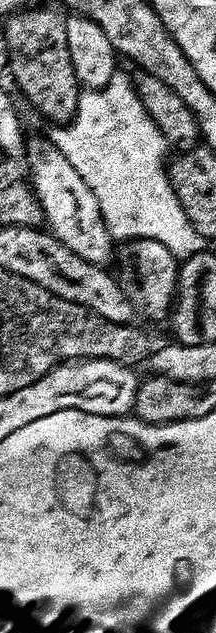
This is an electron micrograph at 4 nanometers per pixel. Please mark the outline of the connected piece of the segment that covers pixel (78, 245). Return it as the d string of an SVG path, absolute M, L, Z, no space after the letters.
M50 139L26 141L25 163L31 167L30 187L39 199L43 211L43 219L51 235L56 236L73 254L81 254L85 262L93 262L104 266L113 260L113 237L103 221L101 210L97 206L97 198L93 198L93 190L85 186L81 174L73 170L69 158L61 154L61 150Z

